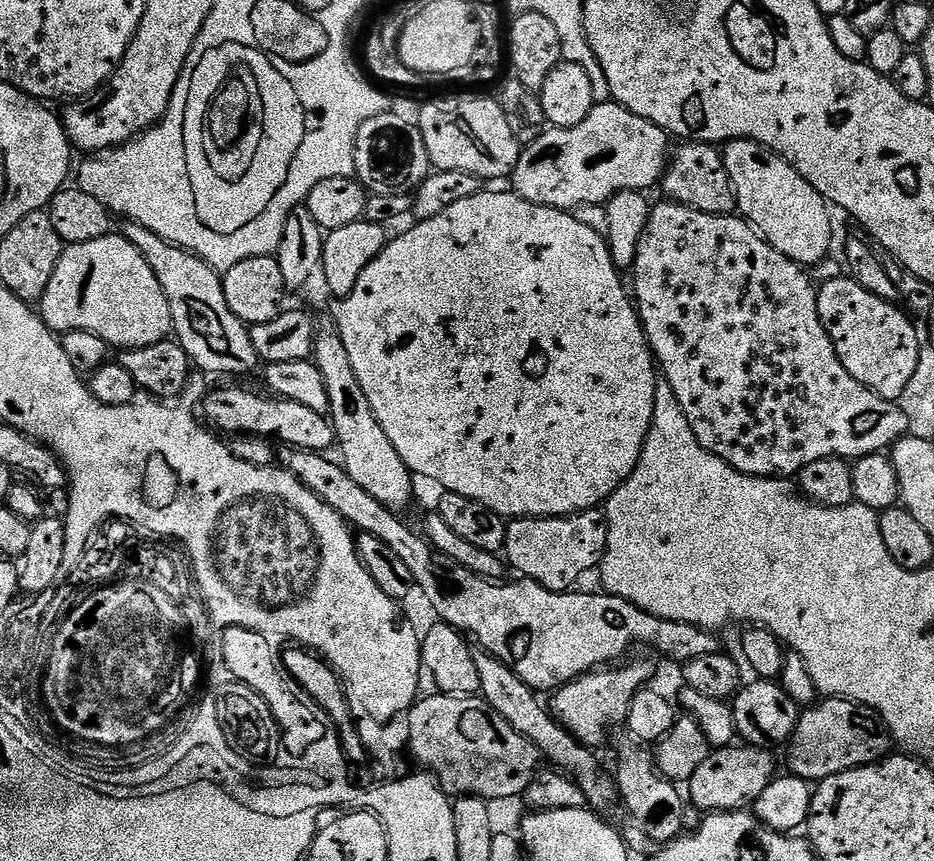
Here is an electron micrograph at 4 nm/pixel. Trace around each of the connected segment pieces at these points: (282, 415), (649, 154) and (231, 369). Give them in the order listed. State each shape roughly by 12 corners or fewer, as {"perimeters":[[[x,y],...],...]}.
{"perimeters":[[[211,389],[202,412],[229,435],[326,452],[331,421],[298,402]],[[615,102],[523,145],[511,191],[538,206],[647,193],[667,132]],[[135,222],[123,235],[170,302],[172,332],[210,376],[258,368],[221,273]]]}

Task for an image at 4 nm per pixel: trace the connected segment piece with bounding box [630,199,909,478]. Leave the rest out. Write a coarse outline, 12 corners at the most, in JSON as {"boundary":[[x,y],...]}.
{"boundary":[[665,199],[636,310],[690,430],[792,478],[909,435],[817,285]]}

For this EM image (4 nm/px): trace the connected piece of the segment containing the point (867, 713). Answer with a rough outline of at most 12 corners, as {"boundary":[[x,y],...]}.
{"boundary":[[873,708],[801,711],[787,771],[819,782],[876,764],[894,741]]}

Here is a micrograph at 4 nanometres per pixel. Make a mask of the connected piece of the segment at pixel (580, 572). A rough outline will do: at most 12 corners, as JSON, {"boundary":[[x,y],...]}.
{"boundary":[[600,508],[508,520],[503,559],[567,592],[606,554]]}

